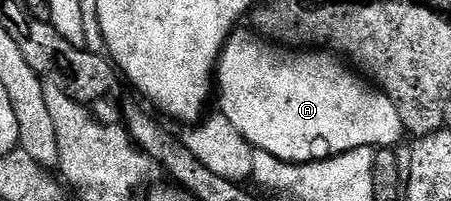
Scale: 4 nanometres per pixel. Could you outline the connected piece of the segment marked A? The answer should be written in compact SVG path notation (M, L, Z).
M244 27L237 28L228 37L224 44L224 50L220 52L220 60L216 62L216 76L214 78L214 93L220 96L219 112L226 119L234 123L234 127L249 141L253 149L261 149L270 155L274 155L278 161L286 161L289 165L309 165L312 161L328 161L331 157L337 157L343 153L349 153L355 149L391 149L399 146L406 137L406 130L402 123L402 115L398 115L398 107L379 89L373 87L363 76L357 75L341 58L328 51L293 51L288 47L281 47L271 41L264 40L255 32L247 33Z

